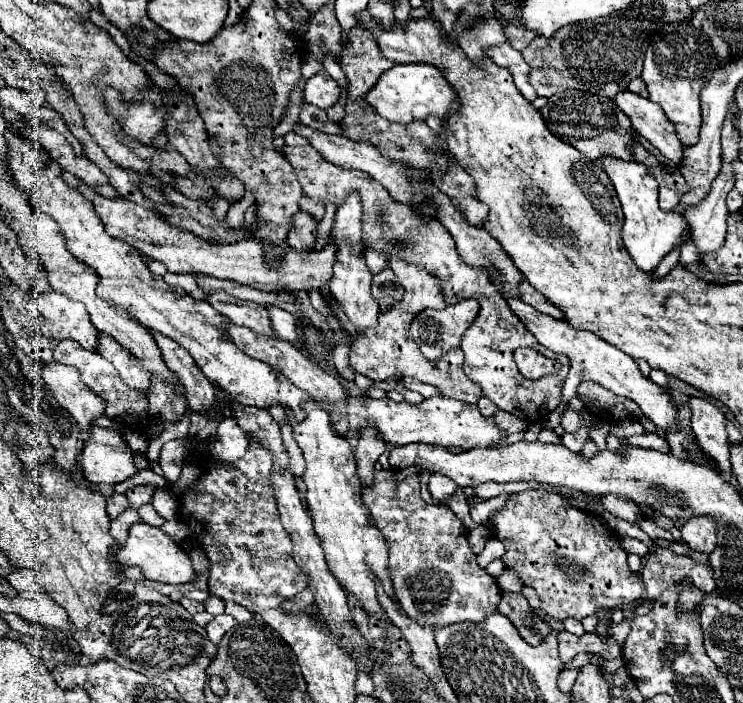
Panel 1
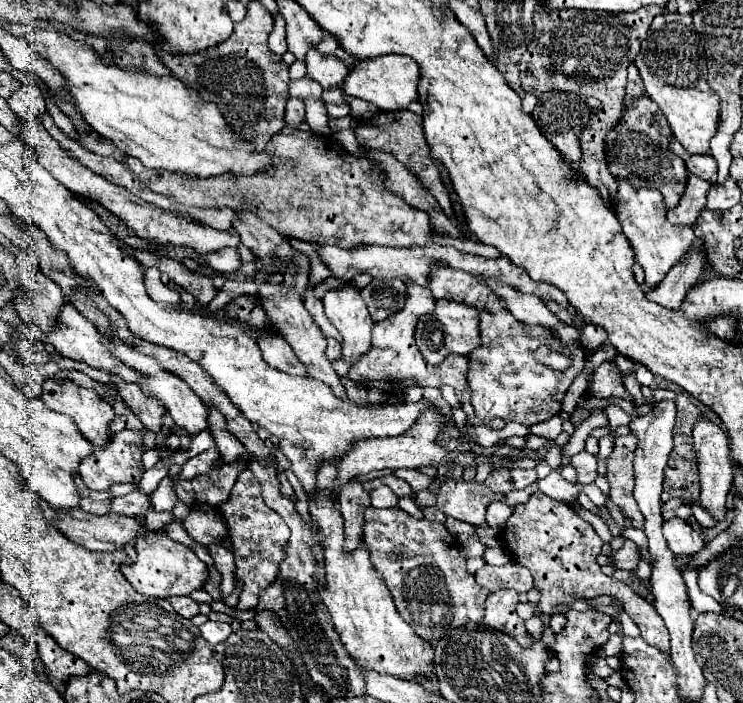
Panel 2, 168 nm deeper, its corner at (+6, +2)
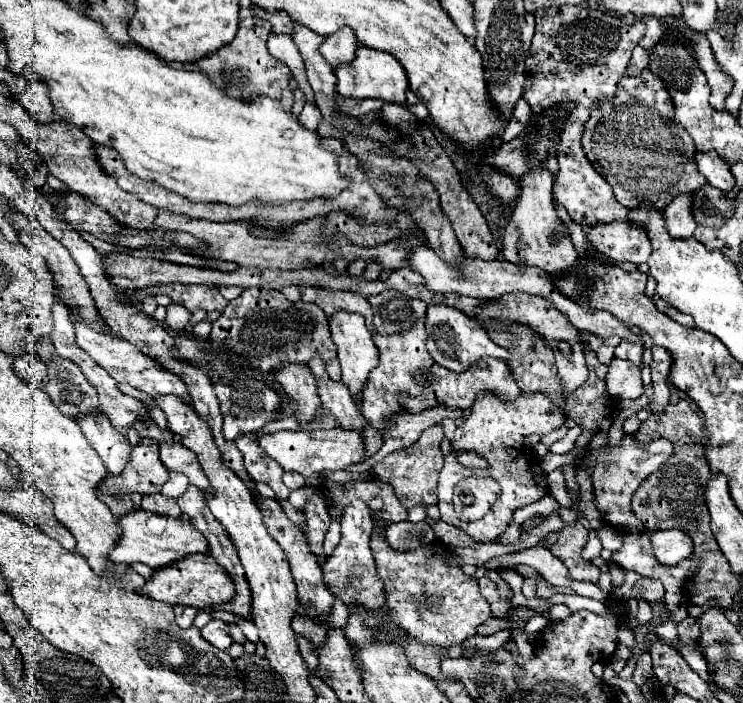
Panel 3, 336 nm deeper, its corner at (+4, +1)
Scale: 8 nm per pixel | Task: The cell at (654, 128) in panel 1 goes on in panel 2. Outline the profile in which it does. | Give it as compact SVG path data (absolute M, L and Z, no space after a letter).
M676 139L670 141L670 149L676 151L676 155L680 155L684 161L686 161L686 167L690 173L710 181L712 185L716 183L716 163L714 163L714 157L712 155L690 155Z

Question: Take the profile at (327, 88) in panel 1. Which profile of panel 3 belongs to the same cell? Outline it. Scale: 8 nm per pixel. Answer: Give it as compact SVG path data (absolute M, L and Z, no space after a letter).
M342 28L334 36L324 38L324 42L320 44L320 54L324 56L324 60L328 60L332 68L338 68L344 64L352 64L356 48L358 42L354 32L350 28Z

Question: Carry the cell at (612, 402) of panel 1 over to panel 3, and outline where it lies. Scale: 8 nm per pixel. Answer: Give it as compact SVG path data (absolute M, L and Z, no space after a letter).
M614 358L606 374L606 390L612 398L640 398L646 392L646 386L640 378L640 366Z

